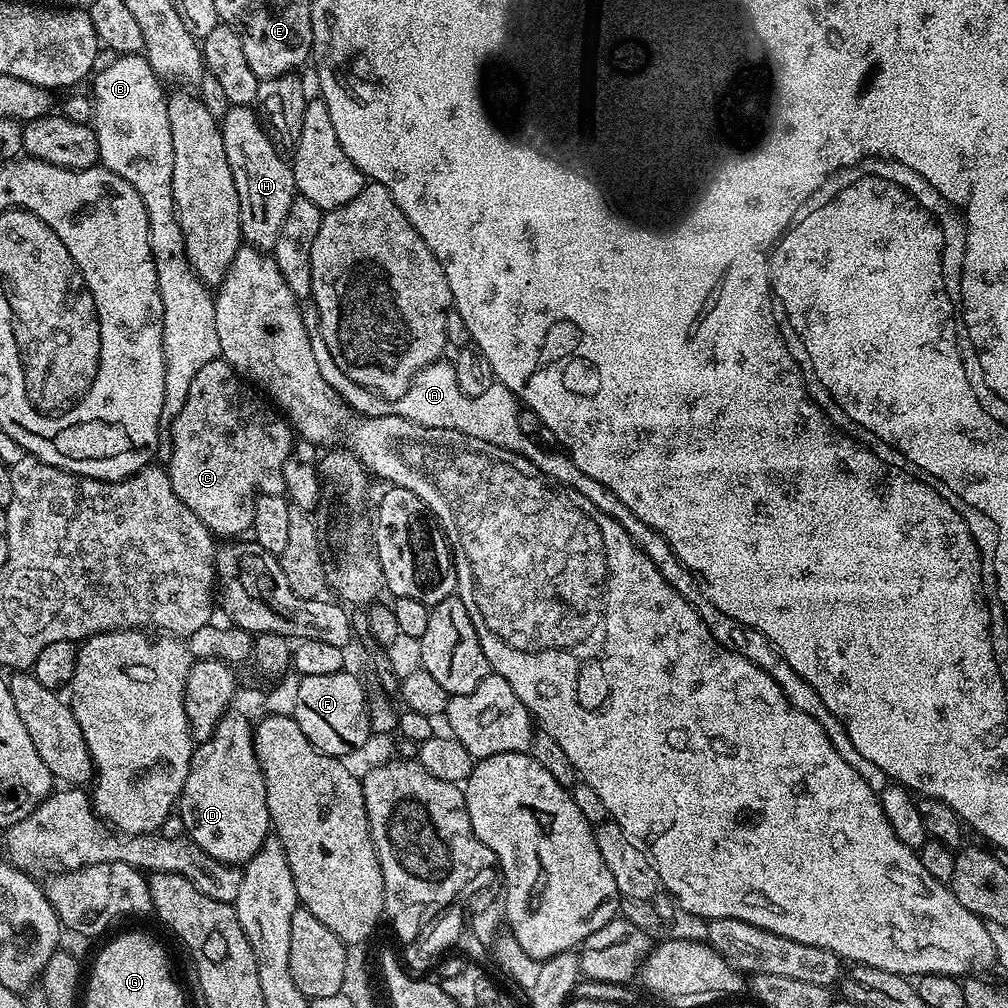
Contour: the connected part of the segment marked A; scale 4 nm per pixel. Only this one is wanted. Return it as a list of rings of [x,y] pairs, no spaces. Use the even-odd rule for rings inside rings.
[[[323,342],[314,343],[314,358],[318,361],[318,370],[322,370],[322,378],[326,378],[326,382],[330,382],[330,386],[337,394],[361,416],[387,416],[391,413],[393,416],[406,418],[410,422],[421,424],[427,428],[445,428],[446,430],[458,430],[462,434],[470,434],[470,438],[490,442],[490,446],[502,446],[502,450],[508,450],[526,458],[538,471],[546,474],[548,479],[556,481],[557,484],[565,484],[567,488],[573,488],[578,494],[582,494],[582,498],[590,498],[590,502],[594,502],[594,506],[598,506],[598,510],[602,510],[602,514],[614,518],[614,522],[618,522],[624,527],[626,534],[630,534],[632,541],[646,553],[650,562],[654,562],[654,566],[658,566],[658,574],[662,574],[662,578],[666,578],[666,582],[670,582],[670,586],[674,586],[674,590],[678,590],[678,594],[682,594],[682,598],[686,598],[686,602],[690,602],[690,606],[694,606],[694,610],[698,610],[706,630],[710,630],[710,634],[718,643],[726,646],[726,650],[734,650],[738,654],[742,654],[742,658],[746,658],[762,670],[766,670],[766,674],[770,674],[770,678],[774,678],[774,682],[778,682],[782,694],[786,694],[786,698],[791,704],[798,706],[798,710],[802,710],[802,714],[810,714],[810,718],[814,718],[824,727],[834,750],[838,750],[838,754],[842,754],[842,758],[846,758],[846,762],[850,762],[850,766],[854,766],[854,770],[858,770],[858,774],[862,774],[862,779],[866,781],[866,786],[870,786],[870,790],[879,794],[881,790],[888,787],[890,781],[887,774],[878,770],[878,766],[874,766],[874,762],[868,761],[863,754],[858,754],[858,749],[854,746],[854,742],[850,742],[842,722],[838,722],[838,718],[834,714],[830,714],[826,702],[822,702],[822,698],[818,698],[814,686],[810,686],[810,682],[806,682],[796,673],[794,666],[790,666],[790,662],[786,662],[786,658],[782,658],[780,651],[762,633],[753,628],[744,627],[734,618],[730,618],[730,614],[722,614],[722,610],[718,610],[718,606],[714,606],[714,602],[710,602],[708,593],[704,591],[696,573],[691,572],[677,558],[670,542],[666,542],[666,538],[662,538],[662,534],[658,534],[656,530],[646,526],[646,522],[642,522],[642,518],[638,518],[638,514],[634,514],[634,510],[630,510],[630,506],[622,503],[605,484],[594,482],[594,478],[590,478],[590,474],[582,474],[582,470],[578,470],[572,459],[563,451],[534,446],[534,442],[530,442],[530,438],[526,438],[526,434],[522,434],[522,426],[518,426],[521,405],[518,403],[516,395],[510,390],[506,390],[506,386],[497,382],[490,386],[490,390],[478,394],[478,398],[469,398],[466,394],[462,394],[462,390],[458,390],[455,367],[449,361],[447,364],[447,359],[441,358],[435,364],[428,364],[413,378],[406,394],[391,401],[381,398],[378,393],[371,392],[368,388],[358,386],[358,382],[346,378],[346,374],[342,374],[342,370],[338,370],[338,362],[334,362],[329,348]]]

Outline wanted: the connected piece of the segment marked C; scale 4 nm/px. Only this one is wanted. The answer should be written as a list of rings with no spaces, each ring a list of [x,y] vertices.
[[[223,358],[206,362],[206,366],[194,374],[194,382],[190,382],[190,394],[186,394],[182,410],[171,417],[170,424],[172,453],[168,456],[166,471],[174,492],[178,498],[182,498],[182,502],[186,502],[186,506],[190,506],[190,510],[194,510],[194,514],[198,514],[213,537],[243,537],[254,522],[256,499],[260,495],[278,496],[284,492],[284,467],[294,447],[292,425]]]

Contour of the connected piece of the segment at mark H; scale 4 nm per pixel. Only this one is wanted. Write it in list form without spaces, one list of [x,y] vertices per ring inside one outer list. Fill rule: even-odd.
[[[232,106],[222,119],[220,133],[222,146],[226,146],[226,162],[230,162],[230,174],[234,174],[234,186],[238,190],[243,243],[271,253],[274,242],[278,242],[278,230],[282,230],[282,222],[286,222],[290,202],[296,200],[298,193],[291,163],[279,156],[281,153],[269,129],[252,111],[248,106]]]

